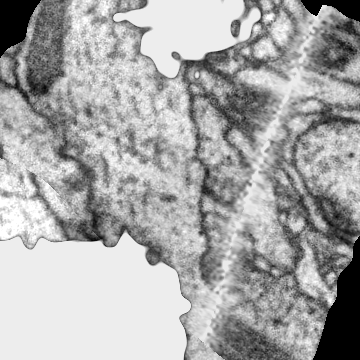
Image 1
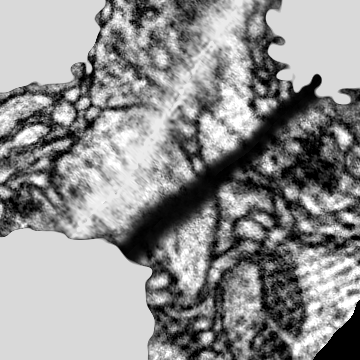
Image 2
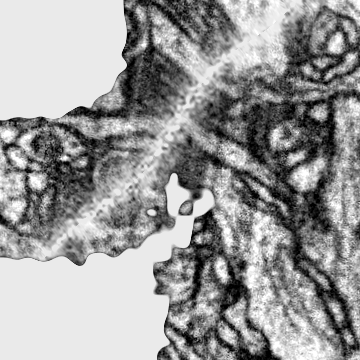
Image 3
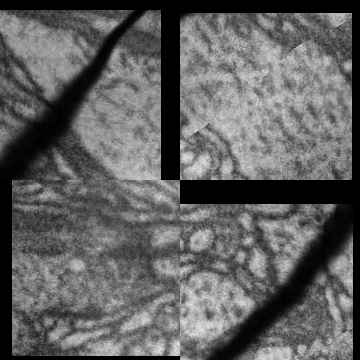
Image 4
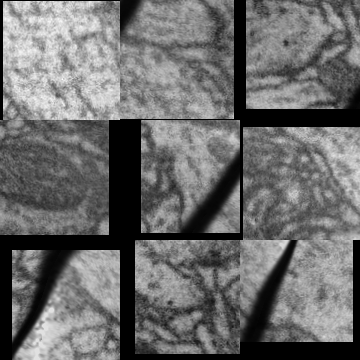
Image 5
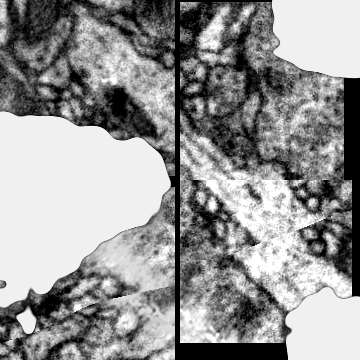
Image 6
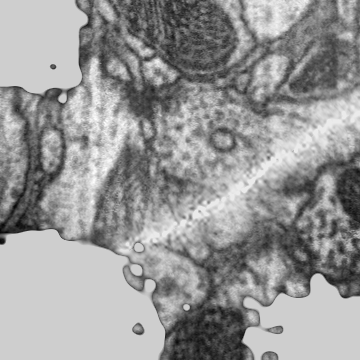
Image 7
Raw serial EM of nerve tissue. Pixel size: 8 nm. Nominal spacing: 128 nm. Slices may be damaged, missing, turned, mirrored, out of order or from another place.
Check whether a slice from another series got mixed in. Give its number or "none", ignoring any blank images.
7

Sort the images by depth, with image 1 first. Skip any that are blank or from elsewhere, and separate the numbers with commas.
1, 5, 4, 3, 2, 6

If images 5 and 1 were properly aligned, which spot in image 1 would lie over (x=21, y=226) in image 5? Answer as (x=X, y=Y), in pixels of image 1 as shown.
(x=269, y=319)

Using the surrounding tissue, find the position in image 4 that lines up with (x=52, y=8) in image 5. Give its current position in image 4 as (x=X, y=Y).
(x=287, y=78)

